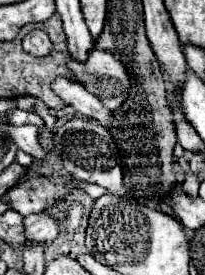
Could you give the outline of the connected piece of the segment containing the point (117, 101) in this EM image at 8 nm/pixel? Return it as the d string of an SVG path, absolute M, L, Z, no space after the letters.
M93 50L87 54L85 62L67 58L67 68L79 84L83 84L91 94L95 94L109 110L121 106L129 90L129 76L121 62L109 52Z

